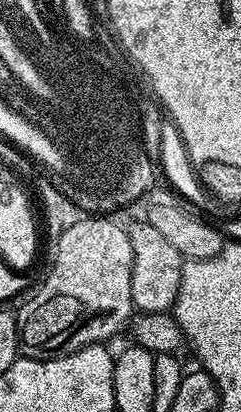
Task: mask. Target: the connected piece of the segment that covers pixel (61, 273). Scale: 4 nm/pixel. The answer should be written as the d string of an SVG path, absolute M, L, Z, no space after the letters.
M88 216L77 220L73 228L66 229L54 239L55 259L51 262L47 279L40 284L39 291L17 310L19 340L26 349L27 346L31 349L28 351L56 358L86 346L107 344L114 334L119 334L122 330L124 333L125 327L132 321L135 310L131 271L133 244L130 233L111 220L107 216Z

